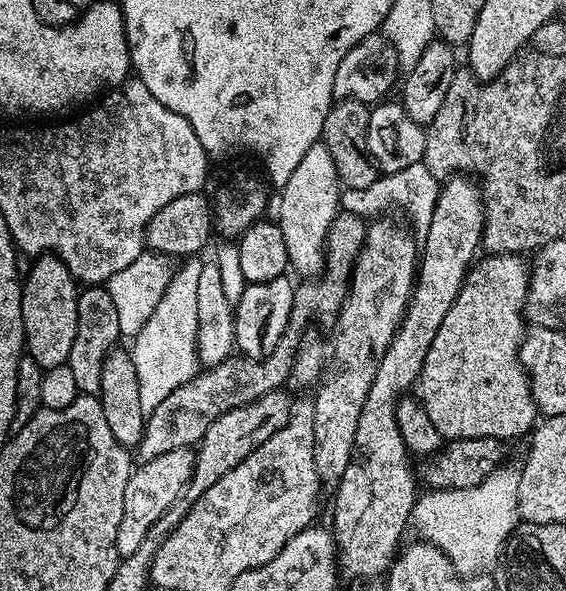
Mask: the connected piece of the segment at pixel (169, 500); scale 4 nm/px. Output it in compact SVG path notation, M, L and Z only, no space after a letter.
M182 447L171 449L161 457L140 462L132 470L129 485L125 485L125 509L121 513L121 526L117 528L115 544L119 556L133 553L141 546L141 541L145 541L145 533L149 533L155 522L180 499L194 468L195 451Z

